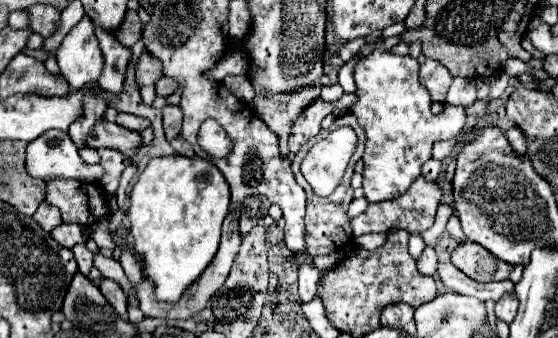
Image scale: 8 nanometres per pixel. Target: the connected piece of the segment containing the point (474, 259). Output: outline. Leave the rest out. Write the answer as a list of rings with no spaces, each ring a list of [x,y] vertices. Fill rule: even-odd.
[[[469,240],[451,252],[451,262],[477,282],[505,280],[513,272],[511,264],[491,256],[487,250],[483,250],[483,246],[471,244]]]

